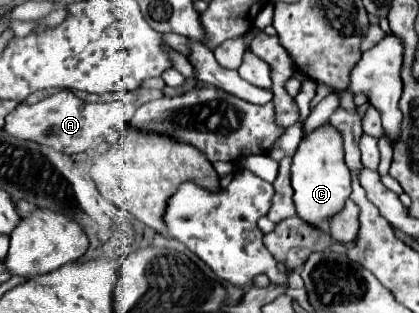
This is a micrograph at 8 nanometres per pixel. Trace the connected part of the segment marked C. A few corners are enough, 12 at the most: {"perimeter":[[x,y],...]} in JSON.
{"perimeter":[[324,123],[292,161],[298,217],[322,225],[352,193],[342,133]]}

